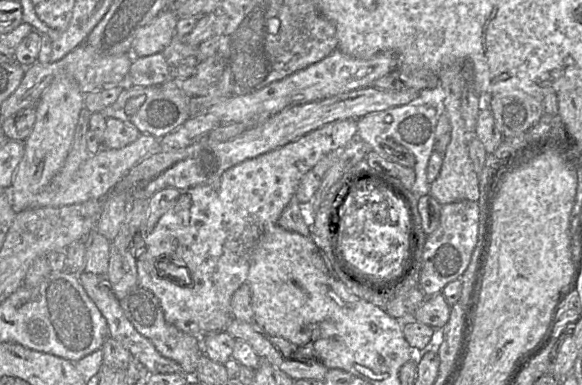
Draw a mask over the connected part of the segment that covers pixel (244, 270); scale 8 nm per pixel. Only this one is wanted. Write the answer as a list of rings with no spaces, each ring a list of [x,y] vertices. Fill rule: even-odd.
[[[357,120],[328,123],[280,148],[248,159],[227,169],[220,177],[220,187],[198,185],[182,190],[177,201],[162,215],[144,238],[145,249],[137,254],[138,285],[150,290],[160,301],[165,320],[179,330],[203,338],[226,331],[233,319],[231,298],[247,281],[251,253],[265,231],[276,225],[284,208],[294,197],[303,176],[329,153],[343,149],[357,133]],[[163,259],[189,270],[189,282],[178,279],[159,267]]]

